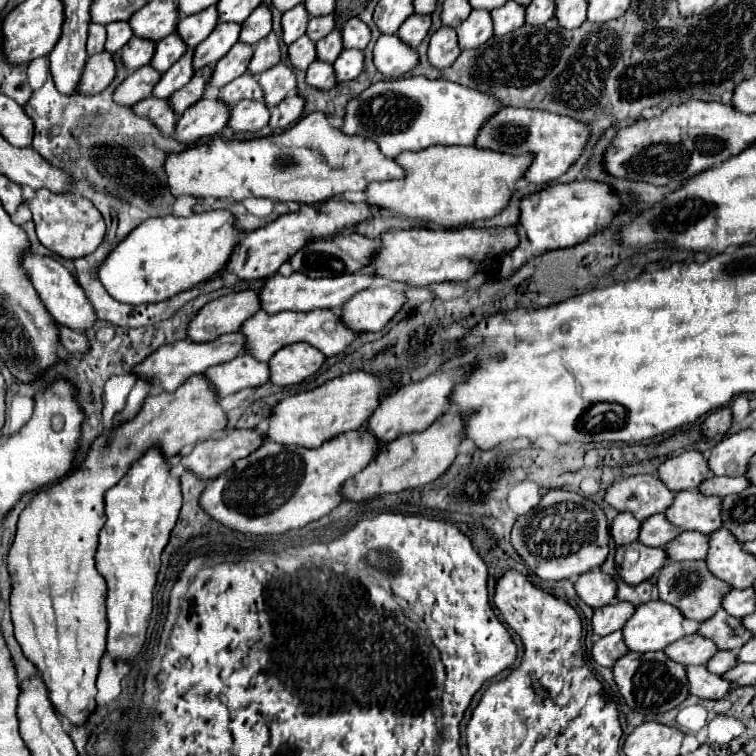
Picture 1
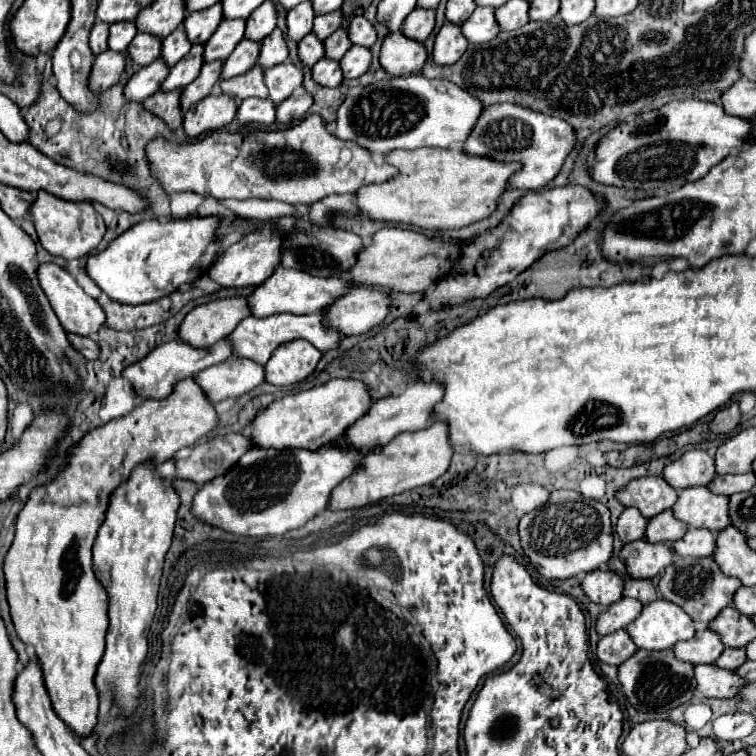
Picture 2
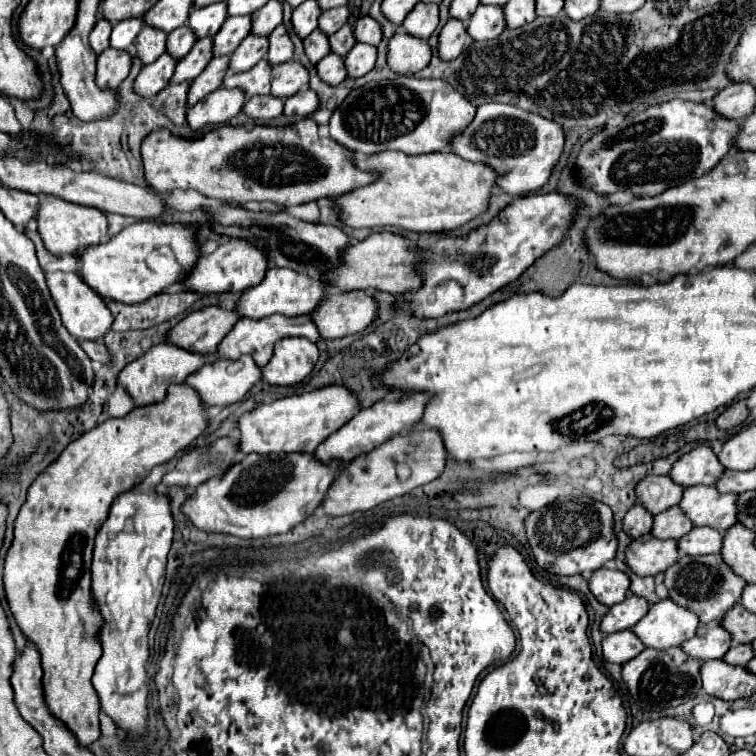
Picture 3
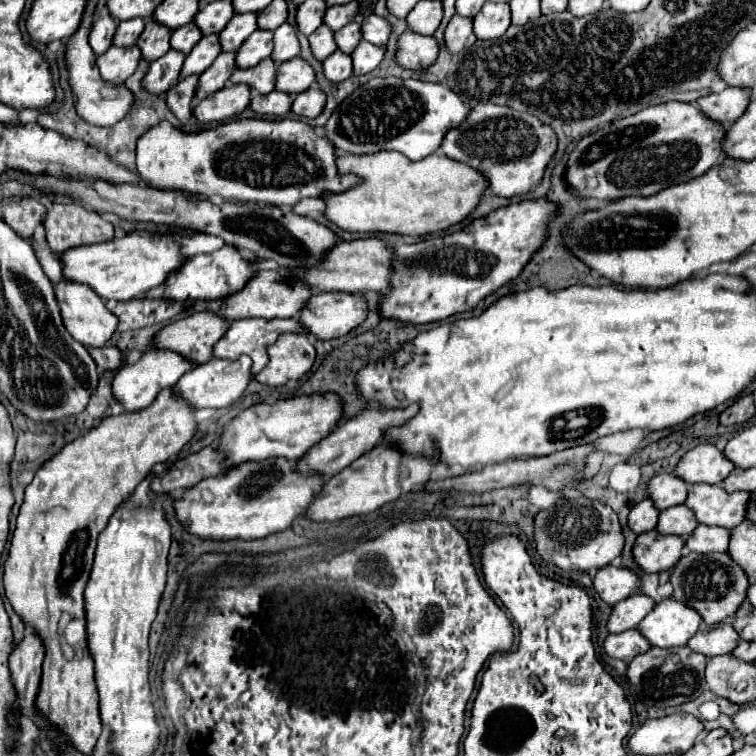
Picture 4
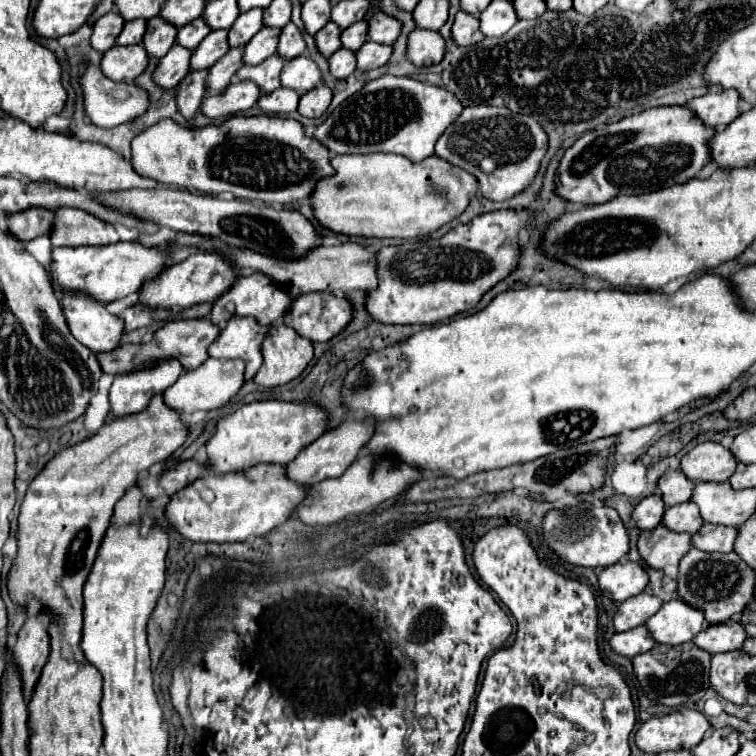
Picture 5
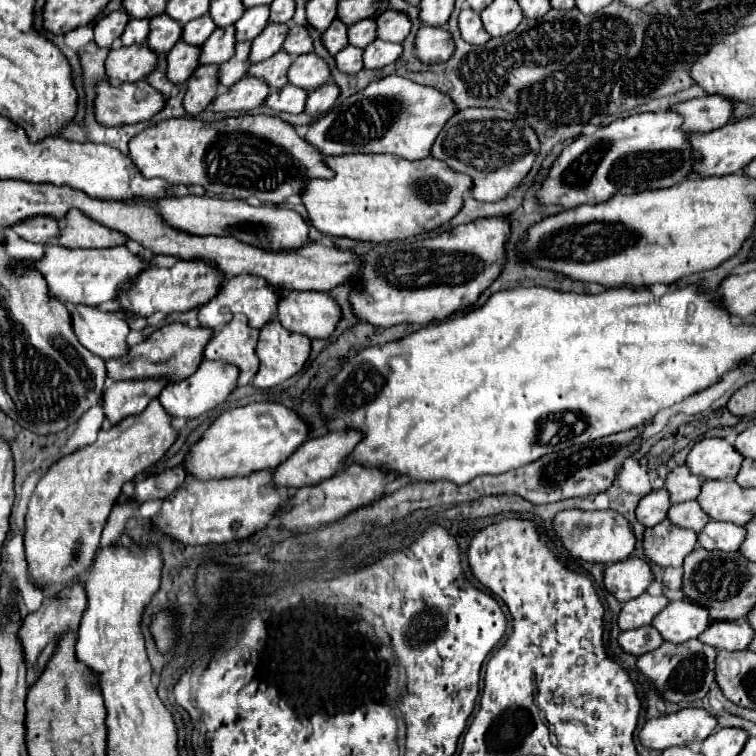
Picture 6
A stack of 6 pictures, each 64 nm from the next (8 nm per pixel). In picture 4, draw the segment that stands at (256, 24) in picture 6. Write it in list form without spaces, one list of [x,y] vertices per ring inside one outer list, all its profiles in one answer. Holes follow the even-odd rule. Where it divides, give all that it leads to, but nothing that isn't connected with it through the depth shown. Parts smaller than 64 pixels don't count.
[[[244,14],[244,16],[232,16],[228,26],[220,32],[220,46],[222,52],[236,52],[240,44],[246,40],[248,34],[256,30],[256,14]]]

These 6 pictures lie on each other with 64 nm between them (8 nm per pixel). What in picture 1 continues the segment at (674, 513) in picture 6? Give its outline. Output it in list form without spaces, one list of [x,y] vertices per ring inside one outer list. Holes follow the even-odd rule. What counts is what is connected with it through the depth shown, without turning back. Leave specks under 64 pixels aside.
[[[654,514],[642,522],[638,542],[646,546],[664,546],[668,544],[668,540],[674,540],[678,534],[680,530],[668,524],[668,520],[664,520],[664,514]]]

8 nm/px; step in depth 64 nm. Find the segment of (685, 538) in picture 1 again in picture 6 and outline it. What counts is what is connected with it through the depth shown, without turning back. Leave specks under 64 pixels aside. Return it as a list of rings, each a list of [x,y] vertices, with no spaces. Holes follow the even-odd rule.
[[[708,522],[698,534],[698,544],[706,550],[722,550],[734,552],[740,548],[740,540],[744,540],[744,528],[728,522]]]

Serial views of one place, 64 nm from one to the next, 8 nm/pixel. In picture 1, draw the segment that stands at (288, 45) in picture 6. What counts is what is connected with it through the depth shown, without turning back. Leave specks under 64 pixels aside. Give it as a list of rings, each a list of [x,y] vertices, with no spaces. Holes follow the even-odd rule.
[[[268,34],[264,40],[260,40],[254,46],[254,54],[252,54],[252,60],[248,64],[248,72],[252,76],[258,76],[264,70],[268,70],[274,64],[278,64],[278,62],[280,62],[280,46],[278,46],[278,40],[276,40],[274,34]]]

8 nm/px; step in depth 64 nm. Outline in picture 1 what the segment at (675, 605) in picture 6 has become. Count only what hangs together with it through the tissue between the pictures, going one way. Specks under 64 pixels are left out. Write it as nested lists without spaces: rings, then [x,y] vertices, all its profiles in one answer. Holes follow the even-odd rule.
[[[652,600],[640,604],[632,618],[622,628],[624,644],[630,652],[664,650],[684,634],[682,612],[668,602]]]

